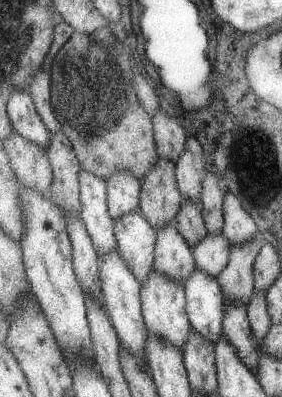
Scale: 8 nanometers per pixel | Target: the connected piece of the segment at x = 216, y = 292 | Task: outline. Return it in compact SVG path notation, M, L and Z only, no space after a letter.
M196 268L185 286L187 311L196 334L216 344L224 336L225 296L220 281Z

